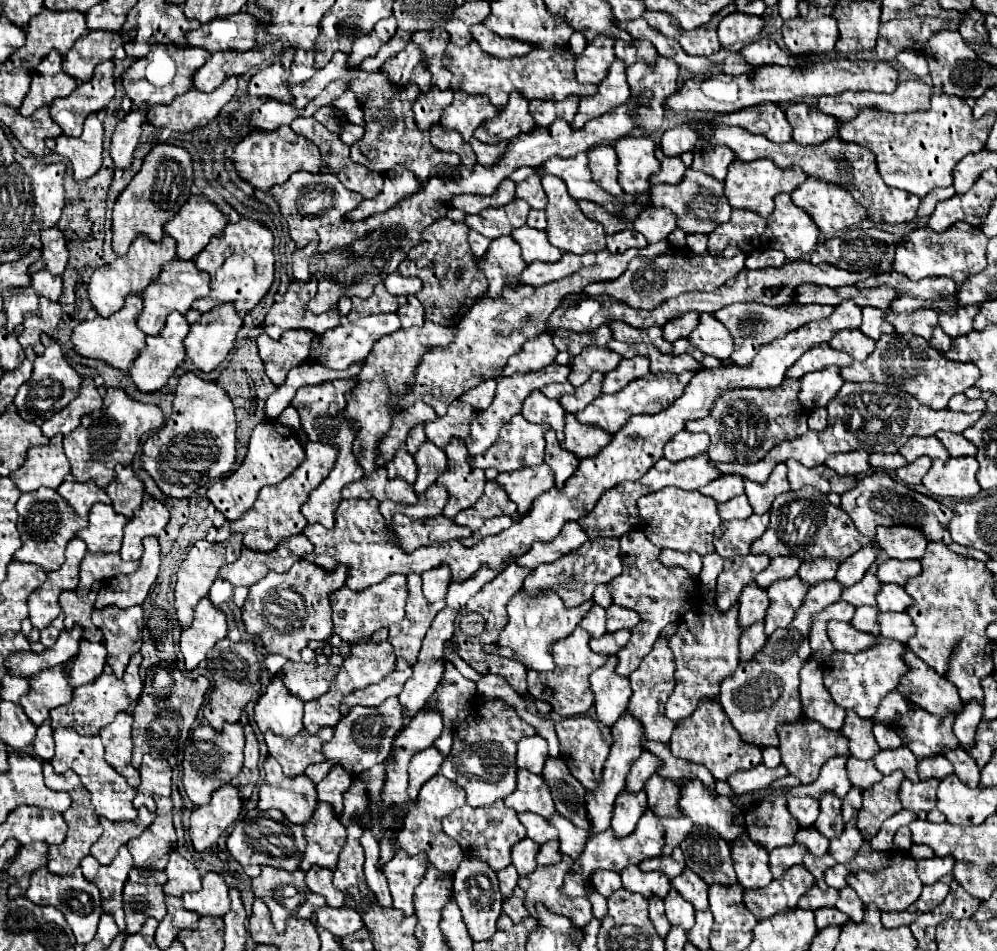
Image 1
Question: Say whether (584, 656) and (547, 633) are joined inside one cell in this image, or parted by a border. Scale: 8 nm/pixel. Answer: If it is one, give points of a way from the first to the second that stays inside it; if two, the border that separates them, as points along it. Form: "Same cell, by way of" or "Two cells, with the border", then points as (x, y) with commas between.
Two cells, with the border (528, 671), (538, 672), (539, 674), (553, 671), (555, 663), (551, 654), (552, 645), (572, 635), (575, 628), (579, 626)

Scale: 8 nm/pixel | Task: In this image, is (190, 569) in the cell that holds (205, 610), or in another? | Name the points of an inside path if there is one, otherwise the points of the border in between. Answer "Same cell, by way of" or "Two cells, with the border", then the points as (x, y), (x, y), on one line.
Two cells, with the border (183, 630), (186, 630), (188, 627), (190, 627), (192, 621), (194, 620), (194, 607), (198, 605), (200, 599), (202, 599), (203, 596), (208, 596)

